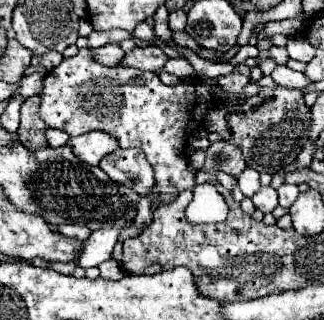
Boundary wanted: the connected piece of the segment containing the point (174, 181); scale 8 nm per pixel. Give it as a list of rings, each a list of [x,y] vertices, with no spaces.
[[[79,49],[75,57],[65,57],[59,67],[49,71],[43,79],[41,111],[47,127],[61,129],[71,137],[87,131],[105,131],[119,139],[119,147],[139,147],[155,169],[155,187],[149,191],[153,203],[167,203],[179,191],[191,189],[193,173],[187,171],[183,147],[193,129],[203,123],[203,115],[215,103],[241,103],[243,87],[249,83],[249,67],[239,65],[237,73],[217,77],[215,83],[225,89],[229,97],[207,89],[197,77],[187,79],[185,87],[167,87],[151,71],[129,67],[103,67],[91,57],[91,49]]]

